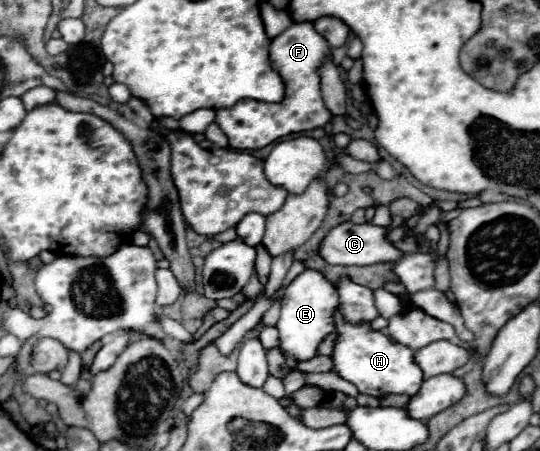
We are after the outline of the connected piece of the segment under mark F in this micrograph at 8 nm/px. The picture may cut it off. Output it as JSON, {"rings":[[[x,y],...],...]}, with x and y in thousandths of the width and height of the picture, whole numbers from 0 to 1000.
{"rings":[[[578,49],[537,53],[519,80],[511,80],[500,98],[500,137],[504,151],[519,164],[530,186],[522,226],[478,226],[452,222],[430,239],[400,248],[400,275],[426,310],[426,328],[433,333],[481,333],[504,319],[515,306],[533,297],[556,297],[585,284],[600,284],[600,222],[593,200],[593,146],[604,137],[611,120],[607,93],[593,75],[585,75]]]}

